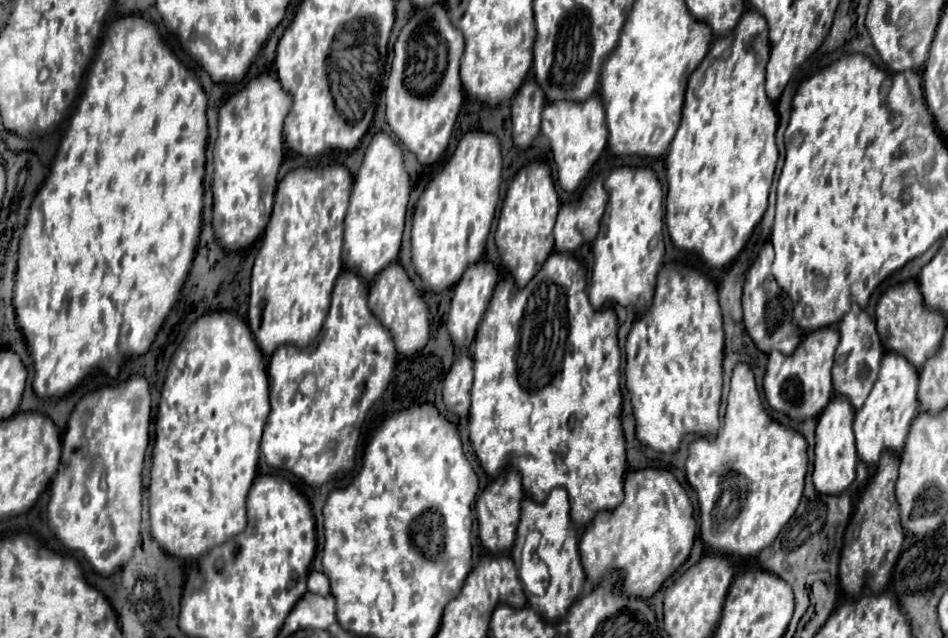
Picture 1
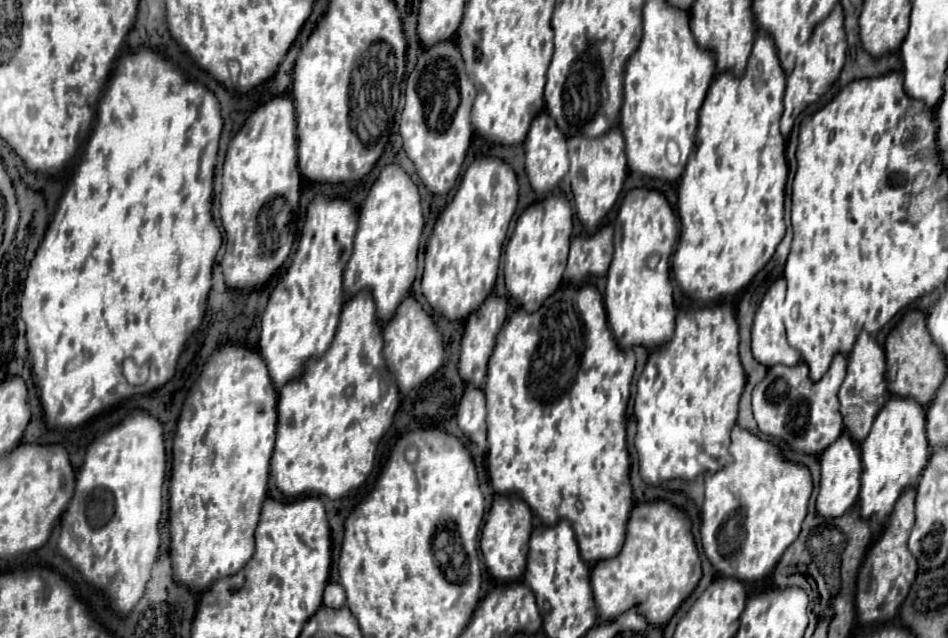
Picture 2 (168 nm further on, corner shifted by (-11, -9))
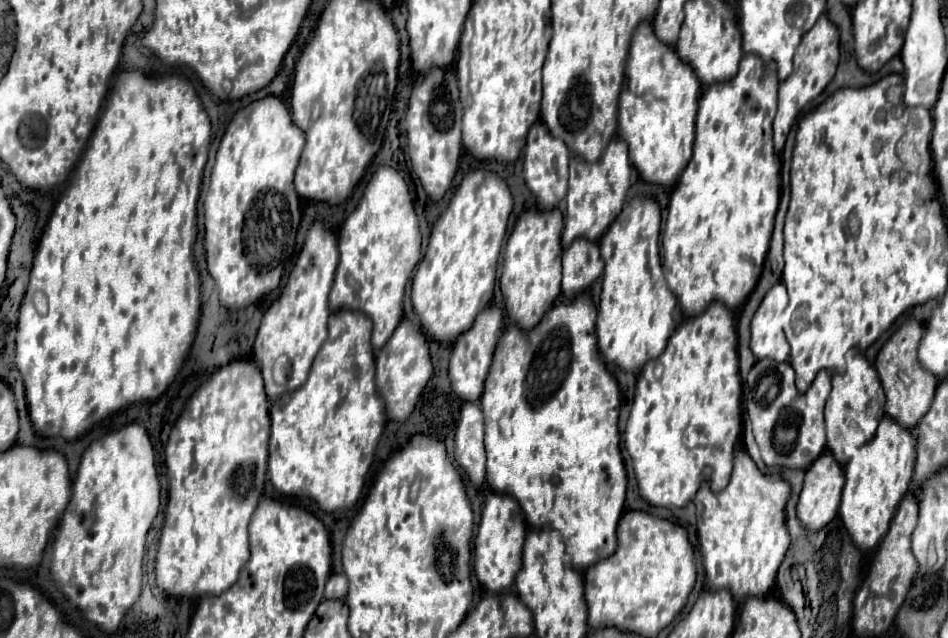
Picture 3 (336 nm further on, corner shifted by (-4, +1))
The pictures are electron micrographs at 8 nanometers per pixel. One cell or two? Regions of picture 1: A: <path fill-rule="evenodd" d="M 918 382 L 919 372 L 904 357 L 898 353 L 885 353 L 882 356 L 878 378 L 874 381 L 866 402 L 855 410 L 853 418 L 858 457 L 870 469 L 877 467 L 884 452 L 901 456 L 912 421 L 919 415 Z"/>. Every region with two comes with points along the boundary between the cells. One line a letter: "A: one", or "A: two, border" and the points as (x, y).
A: one

